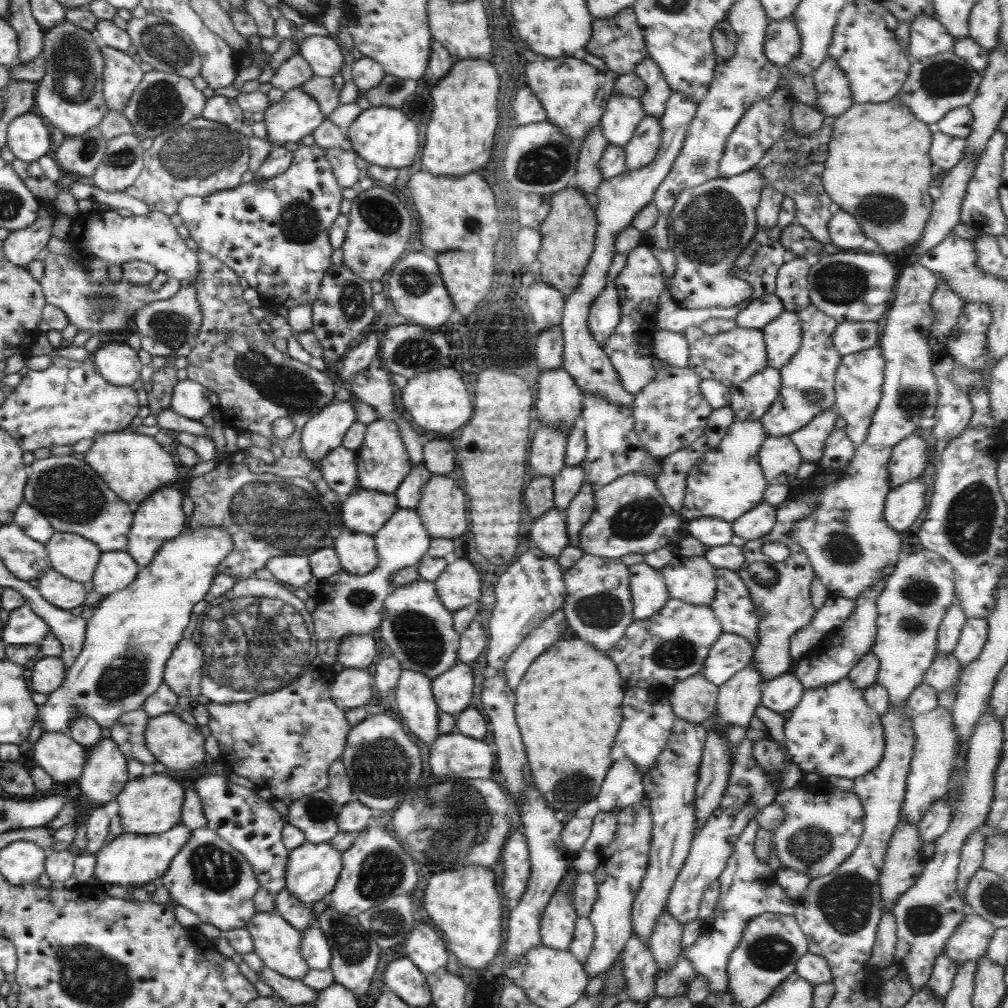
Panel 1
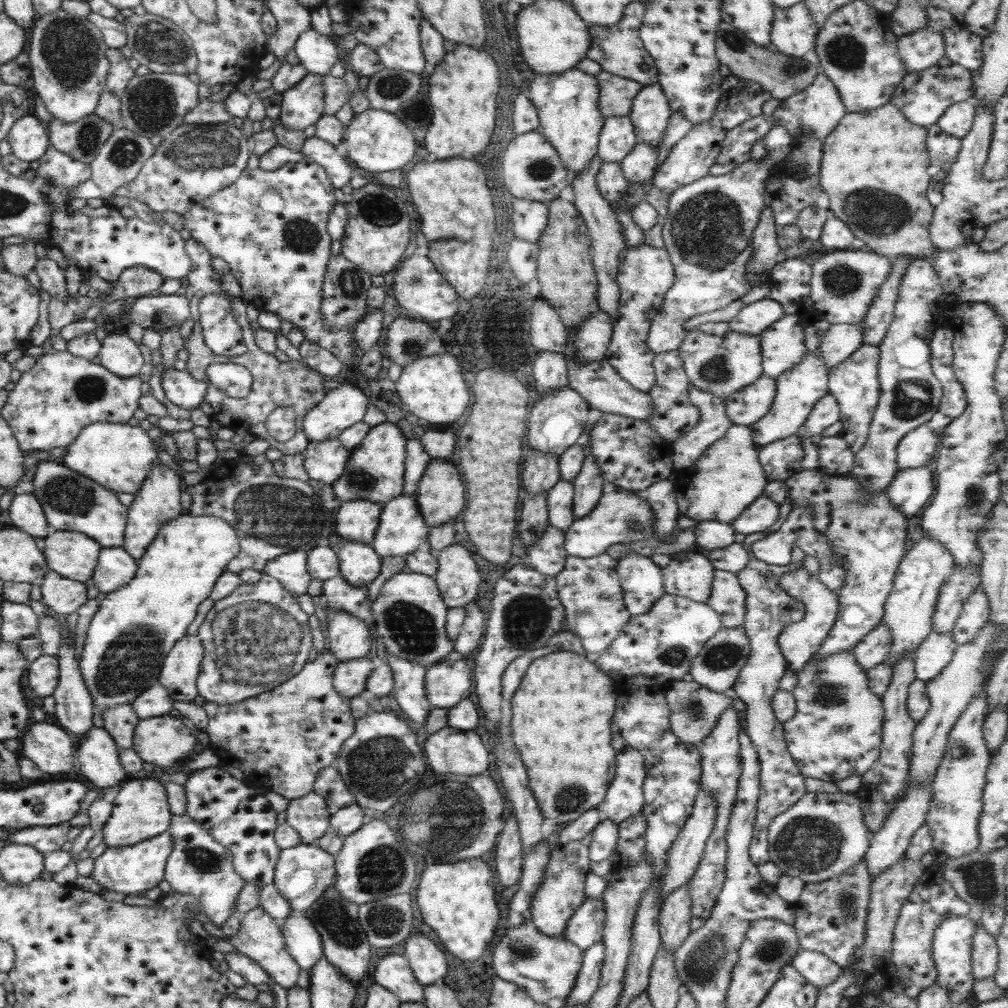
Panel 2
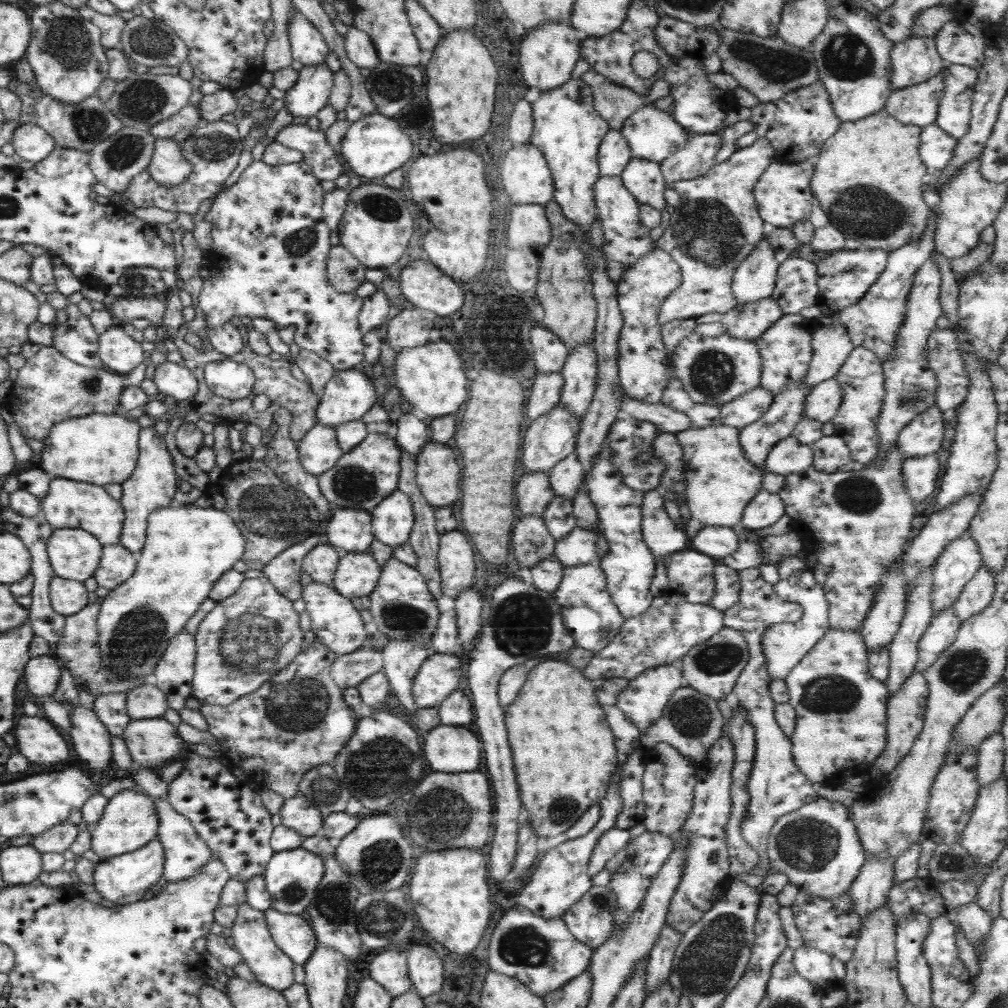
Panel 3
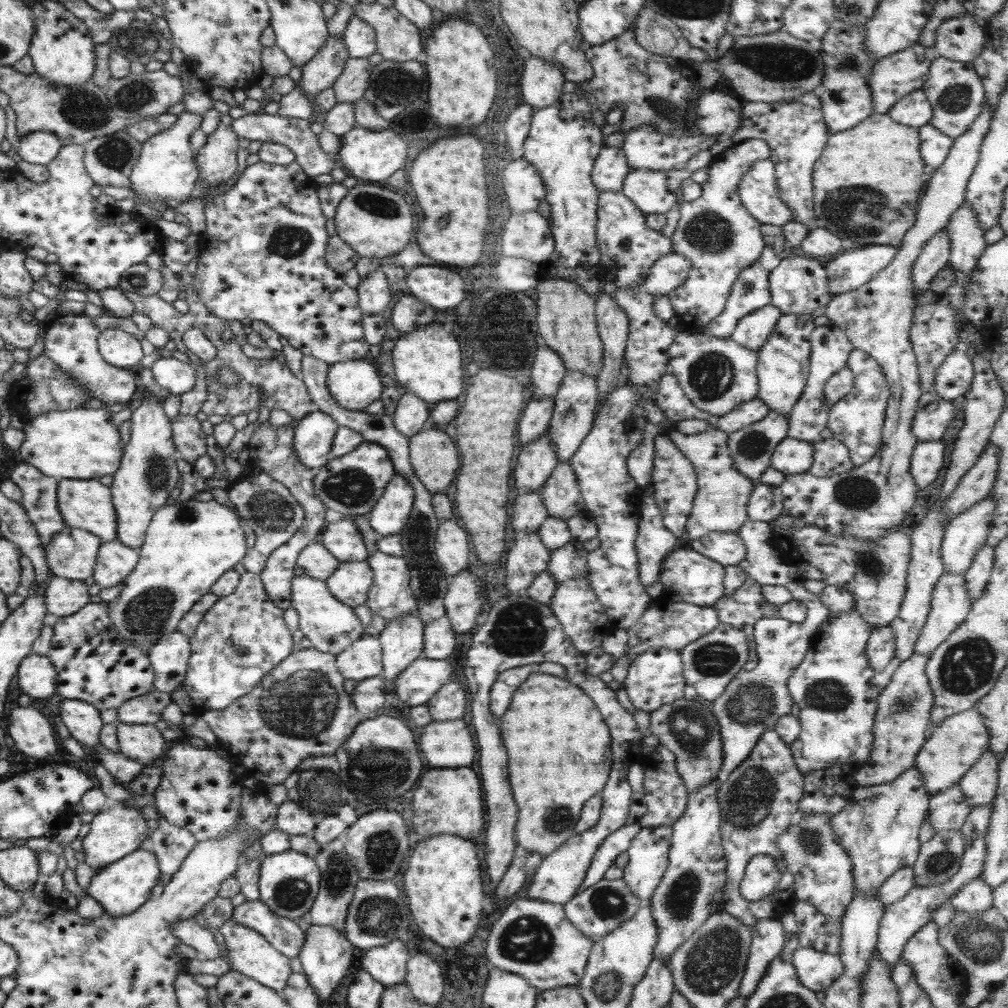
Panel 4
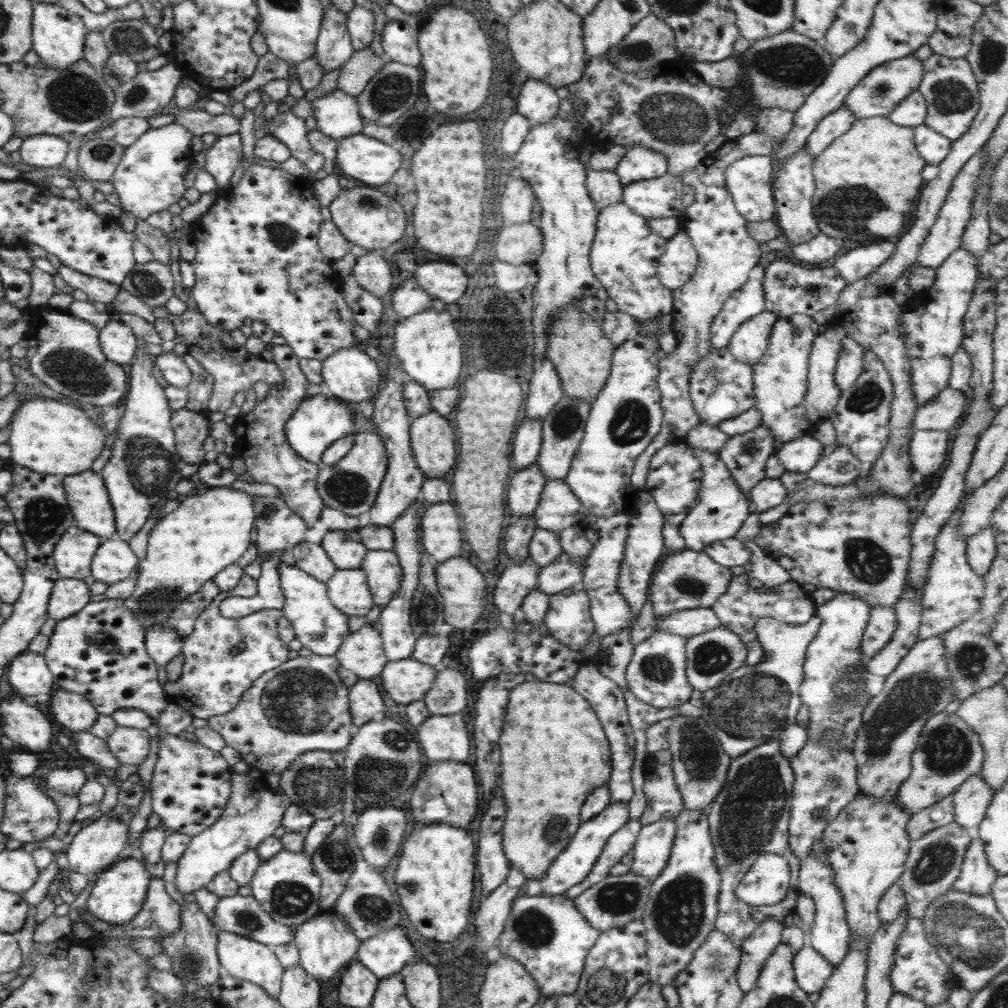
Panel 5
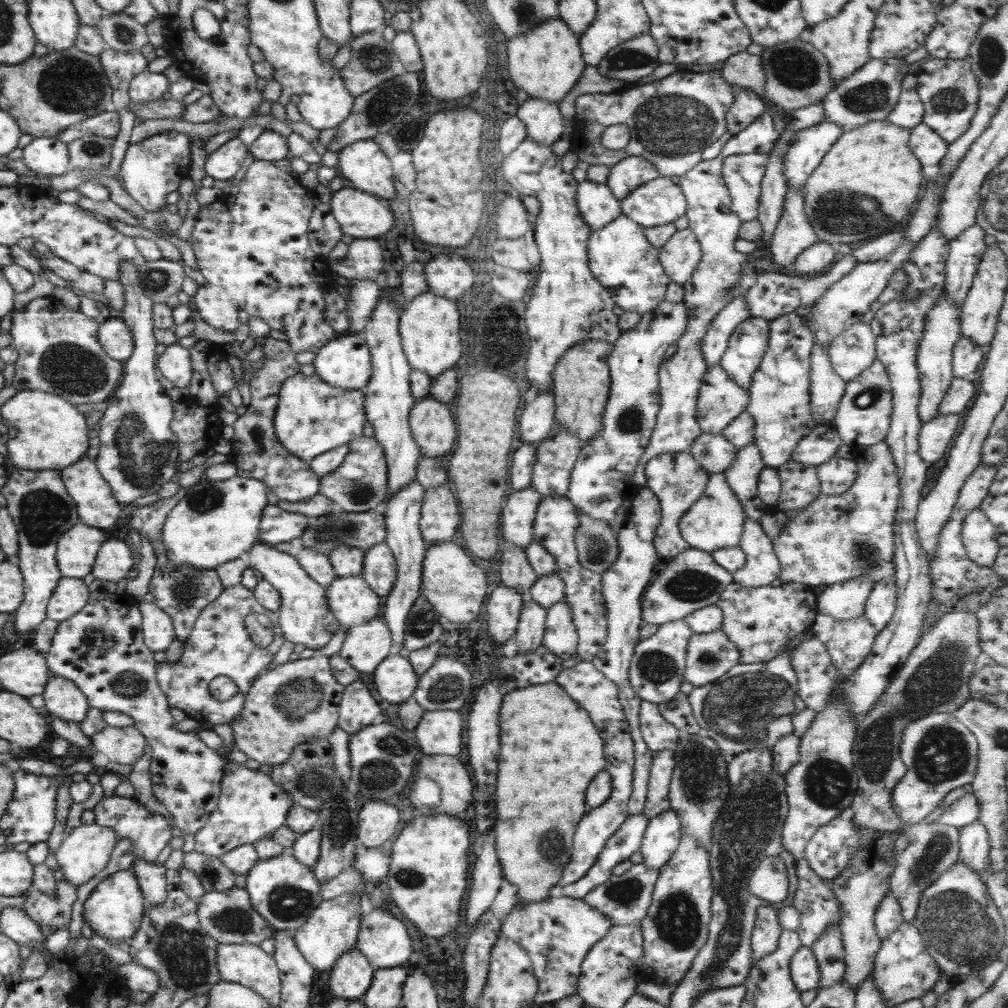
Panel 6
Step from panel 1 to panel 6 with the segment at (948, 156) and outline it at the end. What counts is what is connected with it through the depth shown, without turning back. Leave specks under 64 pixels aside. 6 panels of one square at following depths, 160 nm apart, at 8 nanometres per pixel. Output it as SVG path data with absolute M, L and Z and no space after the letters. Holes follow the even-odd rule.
M917 124L910 130L908 147L911 154L922 164L938 164L946 153L948 143L943 142L925 124Z

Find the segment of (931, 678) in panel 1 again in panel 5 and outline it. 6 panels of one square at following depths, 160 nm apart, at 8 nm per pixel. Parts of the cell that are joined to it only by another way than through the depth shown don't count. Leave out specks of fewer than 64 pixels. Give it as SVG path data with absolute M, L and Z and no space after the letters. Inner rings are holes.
M963 499L953 510L953 516L947 518L947 524L943 524L943 528L939 530L935 538L933 552L928 560L928 571L922 584L918 640L941 635L950 628L965 622L969 617L973 617L983 599L984 580L981 575L976 575L967 564L965 544L961 536L957 534L961 511L963 511Z

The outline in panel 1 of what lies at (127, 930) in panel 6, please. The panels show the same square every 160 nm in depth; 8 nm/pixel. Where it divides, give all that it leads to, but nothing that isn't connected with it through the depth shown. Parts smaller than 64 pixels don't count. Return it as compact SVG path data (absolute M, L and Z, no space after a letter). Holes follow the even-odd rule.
M179 824L173 825L161 834L121 833L94 852L93 879L100 885L109 883L127 888L143 887L146 882L156 883L189 835L190 830Z

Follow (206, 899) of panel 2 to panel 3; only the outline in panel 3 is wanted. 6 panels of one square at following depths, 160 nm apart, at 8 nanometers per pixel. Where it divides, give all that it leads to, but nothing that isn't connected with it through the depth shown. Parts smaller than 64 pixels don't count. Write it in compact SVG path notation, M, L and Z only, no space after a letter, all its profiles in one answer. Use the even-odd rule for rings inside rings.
M153 799L153 804L158 820L155 839L163 847L164 852L163 878L167 882L176 883L198 873L207 861L216 856L210 852L206 843L196 835L191 823L184 816L177 814L177 811L174 811L166 800Z

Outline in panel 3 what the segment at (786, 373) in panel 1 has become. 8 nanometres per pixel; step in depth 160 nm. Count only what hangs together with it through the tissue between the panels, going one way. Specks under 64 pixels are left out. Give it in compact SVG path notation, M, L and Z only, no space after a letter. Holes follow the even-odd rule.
M804 380L790 382L784 390L773 395L773 400L764 412L764 415L751 424L746 424L738 429L738 443L742 448L743 456L751 465L763 470L763 461L768 450L778 441L788 437L796 426L797 421L803 416L804 402L809 389L806 388Z

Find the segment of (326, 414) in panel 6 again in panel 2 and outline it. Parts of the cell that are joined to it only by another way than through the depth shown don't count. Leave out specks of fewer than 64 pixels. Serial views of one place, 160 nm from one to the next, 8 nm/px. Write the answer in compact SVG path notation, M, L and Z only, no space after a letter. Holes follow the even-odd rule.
M337 439L308 441L303 455L303 469L307 477L333 486L343 474L350 449L343 448Z

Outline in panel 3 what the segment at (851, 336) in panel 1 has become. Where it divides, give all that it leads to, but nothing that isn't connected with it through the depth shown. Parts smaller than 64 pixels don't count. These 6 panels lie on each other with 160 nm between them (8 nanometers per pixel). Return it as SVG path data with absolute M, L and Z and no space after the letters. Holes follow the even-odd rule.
M836 319L829 325L815 325L811 333L812 348L808 369L802 378L810 390L818 382L833 379L854 347L846 328Z

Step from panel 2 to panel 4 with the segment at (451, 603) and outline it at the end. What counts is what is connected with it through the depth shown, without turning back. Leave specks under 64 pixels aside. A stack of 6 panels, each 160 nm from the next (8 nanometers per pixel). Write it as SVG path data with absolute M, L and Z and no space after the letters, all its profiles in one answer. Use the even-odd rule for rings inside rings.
M454 519L438 522L435 534L434 553L442 571L448 576L456 575L467 568L467 536L453 522Z

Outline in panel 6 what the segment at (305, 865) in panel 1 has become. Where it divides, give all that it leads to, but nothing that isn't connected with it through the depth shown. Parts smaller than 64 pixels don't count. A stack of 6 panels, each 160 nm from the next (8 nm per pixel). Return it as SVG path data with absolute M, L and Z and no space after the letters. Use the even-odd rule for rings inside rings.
M283 850L281 854L268 859L259 859L247 871L244 891L248 894L250 905L263 920L275 929L292 930L301 926L307 920L309 913L322 901L318 882L312 869L295 860L290 851Z

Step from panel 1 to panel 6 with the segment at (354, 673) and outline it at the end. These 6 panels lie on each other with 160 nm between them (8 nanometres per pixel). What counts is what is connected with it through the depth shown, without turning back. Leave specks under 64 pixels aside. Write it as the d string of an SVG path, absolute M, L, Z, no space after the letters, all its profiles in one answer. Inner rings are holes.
M377 619L348 628L338 654L358 673L372 673L385 656L394 651L386 624Z

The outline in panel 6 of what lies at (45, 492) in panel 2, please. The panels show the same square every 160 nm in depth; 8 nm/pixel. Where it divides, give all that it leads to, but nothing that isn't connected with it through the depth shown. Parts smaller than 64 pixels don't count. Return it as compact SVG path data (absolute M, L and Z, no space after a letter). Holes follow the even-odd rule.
M87 456L81 457L79 462L59 470L59 476L67 495L75 504L76 514L82 524L104 531L117 523L116 520L119 518L122 508L113 498L109 486L99 475L94 462L88 460Z

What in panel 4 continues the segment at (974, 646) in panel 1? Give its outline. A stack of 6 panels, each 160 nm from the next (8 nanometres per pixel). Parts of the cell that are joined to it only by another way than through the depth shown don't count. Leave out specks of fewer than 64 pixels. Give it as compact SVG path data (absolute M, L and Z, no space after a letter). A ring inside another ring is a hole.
M981 546L975 551L971 564L963 574L965 590L970 603L975 602L983 594L983 587L989 580L993 566L993 553L992 548L989 548L989 546Z

